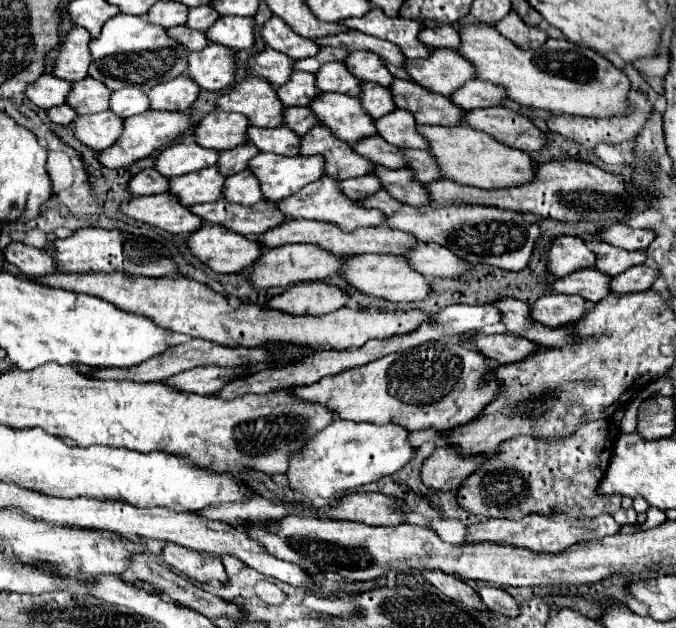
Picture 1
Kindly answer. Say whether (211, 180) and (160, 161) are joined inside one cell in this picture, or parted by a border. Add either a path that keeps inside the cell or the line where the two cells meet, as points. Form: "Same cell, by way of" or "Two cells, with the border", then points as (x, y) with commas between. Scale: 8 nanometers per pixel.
Two cells, with the border (169, 179), (174, 178), (175, 176), (184, 176), (190, 174), (191, 172), (202, 170), (203, 168), (210, 168), (211, 166), (215, 166)

